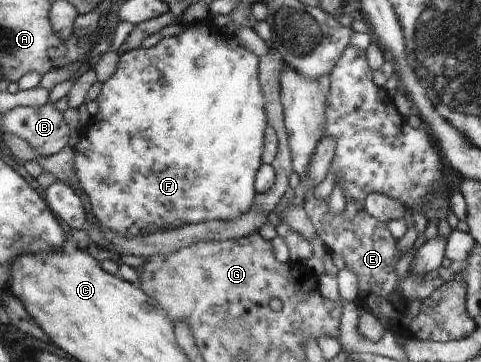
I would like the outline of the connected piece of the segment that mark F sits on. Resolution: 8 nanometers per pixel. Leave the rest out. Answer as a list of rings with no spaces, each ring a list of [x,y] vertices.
[[[212,18],[185,25],[181,34],[164,38],[152,48],[139,48],[124,53],[116,73],[104,84],[97,100],[100,103],[100,111],[94,116],[95,123],[89,126],[89,131],[82,134],[81,142],[76,146],[75,166],[79,172],[81,184],[91,196],[95,214],[101,224],[109,226],[113,232],[119,232],[123,236],[139,236],[139,234],[157,233],[163,229],[179,229],[189,224],[200,224],[209,220],[234,220],[244,216],[245,212],[251,211],[258,195],[256,176],[264,165],[266,144],[264,137],[269,127],[265,113],[265,100],[259,86],[259,56],[240,45],[233,35],[220,31]]]

